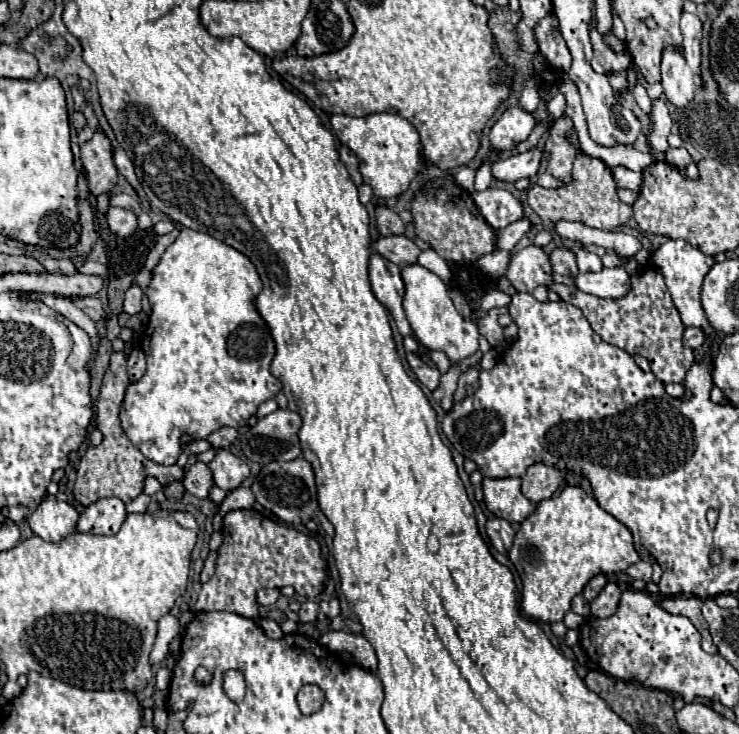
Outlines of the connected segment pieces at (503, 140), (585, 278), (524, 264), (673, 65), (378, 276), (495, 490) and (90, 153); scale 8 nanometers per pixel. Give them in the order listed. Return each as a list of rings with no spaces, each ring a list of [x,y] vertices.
[[[510,106],[502,114],[502,118],[492,126],[492,132],[490,132],[492,148],[494,150],[512,150],[516,144],[524,142],[530,136],[534,124],[536,124],[536,120],[532,114],[528,114],[520,106]]]
[[[602,268],[600,272],[586,272],[574,278],[574,284],[582,288],[582,292],[598,296],[598,298],[624,298],[630,292],[630,276],[628,272],[618,268]]]
[[[526,246],[512,256],[506,276],[518,292],[532,292],[536,286],[552,284],[552,264],[542,248]]]
[[[674,46],[666,48],[662,54],[662,88],[676,108],[686,108],[694,98],[694,80],[690,68],[686,68],[684,56],[678,54]]]
[[[372,254],[370,256],[370,284],[372,284],[372,292],[374,296],[390,310],[390,314],[394,316],[396,320],[396,326],[400,330],[400,334],[406,338],[406,336],[414,336],[406,316],[404,316],[404,310],[402,310],[402,296],[404,296],[404,284],[400,282],[400,274],[398,274],[398,268],[378,256],[378,254]]]
[[[484,478],[482,488],[486,508],[508,522],[524,522],[536,508],[520,492],[520,478]]]
[[[96,130],[92,140],[80,146],[80,154],[90,192],[94,196],[110,192],[118,182],[118,170],[114,166],[114,148],[110,144],[110,138],[102,130]]]

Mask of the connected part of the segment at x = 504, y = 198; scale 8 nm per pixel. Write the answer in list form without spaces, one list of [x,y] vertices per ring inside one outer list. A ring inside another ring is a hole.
[[[488,188],[484,192],[472,192],[472,200],[478,212],[494,228],[504,228],[524,216],[522,204],[504,188]]]

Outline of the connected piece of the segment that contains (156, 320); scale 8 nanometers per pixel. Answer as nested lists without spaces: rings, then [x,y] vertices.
[[[182,228],[180,230],[180,236],[174,240],[174,244],[162,254],[160,262],[154,266],[152,270],[152,280],[146,288],[146,296],[150,300],[150,306],[152,306],[152,314],[150,314],[150,322],[146,326],[146,332],[144,332],[144,340],[142,340],[142,350],[146,354],[146,374],[138,380],[138,382],[132,382],[128,388],[126,388],[126,396],[122,400],[122,408],[120,408],[120,424],[128,436],[128,440],[150,460],[154,460],[156,464],[164,464],[164,466],[170,466],[170,464],[176,464],[178,456],[182,454],[182,446],[180,444],[180,438],[184,434],[192,436],[192,438],[206,438],[208,434],[216,432],[218,428],[222,426],[232,426],[232,428],[240,428],[240,426],[246,426],[248,418],[252,414],[256,414],[258,406],[270,398],[276,398],[276,394],[282,390],[282,384],[278,378],[274,378],[270,374],[270,362],[274,358],[274,340],[270,336],[270,330],[268,330],[268,324],[262,320],[262,316],[258,314],[256,310],[256,296],[262,292],[262,280],[254,268],[254,264],[238,250],[234,250],[232,246],[212,238],[210,234],[204,234],[204,232],[196,232],[196,230],[190,230],[190,228]]]

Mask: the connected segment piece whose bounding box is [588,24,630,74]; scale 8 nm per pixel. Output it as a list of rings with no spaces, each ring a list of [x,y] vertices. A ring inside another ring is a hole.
[[[594,24],[590,26],[590,40],[594,44],[594,56],[592,56],[592,68],[600,74],[608,74],[612,70],[620,70],[622,64],[618,60],[628,60],[630,56],[626,52],[616,52],[614,48],[610,48],[604,40],[602,34],[596,30]]]

